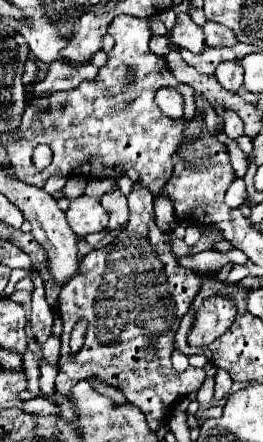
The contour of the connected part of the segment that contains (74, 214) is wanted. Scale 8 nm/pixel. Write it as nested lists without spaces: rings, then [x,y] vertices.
[[[86,194],[70,202],[70,208],[66,210],[66,218],[70,228],[82,238],[86,234],[100,232],[108,226],[108,212],[102,208],[100,200]]]

